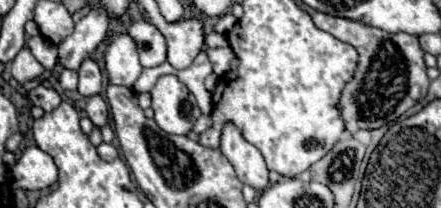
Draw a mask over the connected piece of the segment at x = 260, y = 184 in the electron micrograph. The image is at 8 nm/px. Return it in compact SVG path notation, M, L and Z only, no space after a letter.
M226 124L222 138L220 138L220 150L228 158L228 162L234 166L238 178L252 186L258 192L264 192L270 184L268 180L268 168L258 152L250 142L242 138L242 134L236 130L236 126Z

